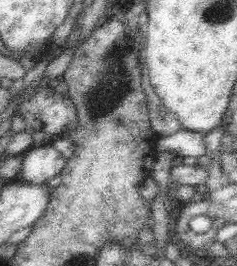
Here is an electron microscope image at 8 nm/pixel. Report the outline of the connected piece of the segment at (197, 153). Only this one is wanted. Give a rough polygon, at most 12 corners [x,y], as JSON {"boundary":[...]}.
{"boundary":[[182,128],[160,136],[157,154],[197,158],[206,153],[202,132]]}

